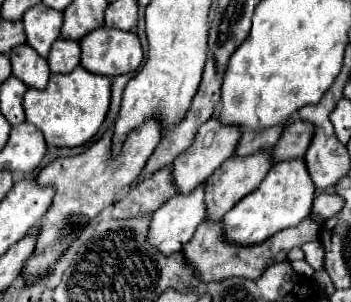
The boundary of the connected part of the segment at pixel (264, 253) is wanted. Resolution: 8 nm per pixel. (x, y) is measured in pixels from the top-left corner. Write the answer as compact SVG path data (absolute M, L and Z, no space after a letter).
M308 217L300 225L276 233L276 237L270 237L268 241L264 241L264 245L246 245L246 247L242 247L242 245L228 245L224 241L222 221L216 221L216 225L200 223L194 237L184 247L184 255L196 267L196 271L200 273L200 277L204 281L220 281L220 279L226 279L226 277L258 279L266 271L266 267L270 267L272 263L284 261L290 249L300 247L300 245L310 243L310 241L316 241L318 235L320 235L318 231L320 231L320 223L314 221L312 217Z

